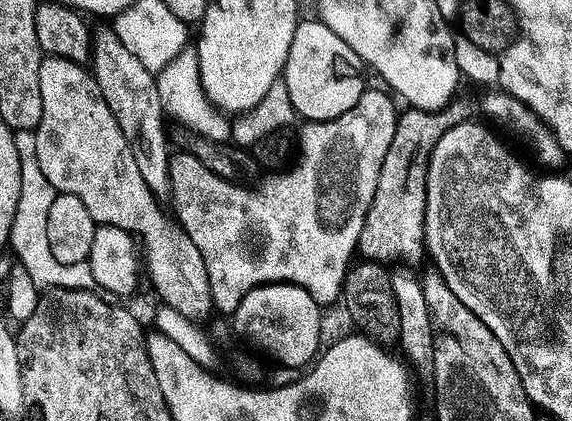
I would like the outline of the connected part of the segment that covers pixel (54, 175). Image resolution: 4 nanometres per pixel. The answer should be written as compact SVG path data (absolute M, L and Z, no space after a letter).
M44 57L41 64L41 100L43 119L35 134L37 157L46 179L53 184L53 188L58 190L59 194L77 196L77 200L81 200L81 204L89 208L99 226L116 226L138 236L141 239L142 249L143 246L147 249L145 266L146 269L147 266L151 269L151 282L155 285L156 292L163 297L162 305L181 312L190 322L203 324L203 321L217 310L215 298L211 295L211 275L204 251L196 248L193 240L188 234L182 233L169 214L167 219L160 200L155 198L154 192L141 176L141 171L134 160L133 148L125 138L125 133L121 132L117 117L113 116L113 112L106 104L95 75L86 65L70 62L64 58Z

